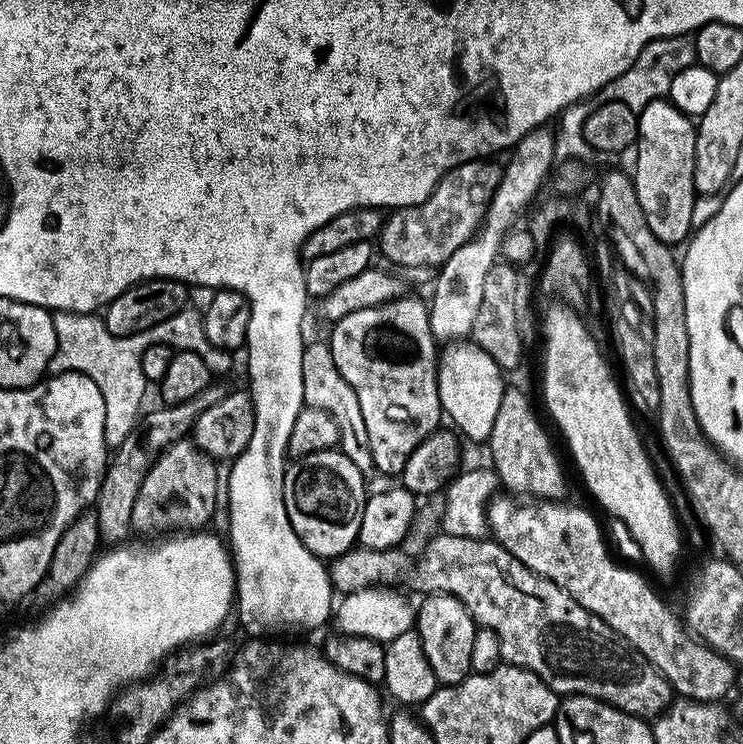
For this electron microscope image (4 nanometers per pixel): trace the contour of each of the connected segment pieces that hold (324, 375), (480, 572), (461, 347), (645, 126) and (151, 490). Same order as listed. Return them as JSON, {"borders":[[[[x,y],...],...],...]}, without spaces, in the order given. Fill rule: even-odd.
{"borders":[[[[316,341],[313,344],[304,345],[304,353],[302,354],[302,386],[304,387],[304,403],[310,407],[317,407],[318,410],[324,410],[333,416],[334,422],[337,423],[338,434],[340,435],[340,441],[338,443],[339,451],[346,454],[346,458],[350,458],[350,462],[354,462],[354,466],[358,466],[358,470],[365,474],[373,471],[372,455],[370,454],[370,438],[366,438],[366,422],[362,418],[362,410],[358,406],[358,394],[354,394],[354,389],[350,387],[350,382],[346,382],[346,378],[342,378],[342,374],[338,374],[338,366],[334,366],[334,354],[331,347],[327,343],[322,341]]],[[[437,534],[415,557],[408,568],[408,584],[419,594],[445,592],[458,598],[472,619],[482,628],[489,628],[498,638],[501,661],[516,664],[542,678],[558,694],[579,694],[604,700],[632,716],[655,718],[673,703],[674,693],[668,680],[650,661],[634,651],[602,618],[590,614],[562,586],[542,578],[527,568],[514,554],[491,538],[452,537]]],[[[471,339],[457,340],[449,345],[446,352],[438,356],[436,377],[438,378],[438,398],[445,417],[452,419],[451,427],[465,441],[487,441],[494,430],[494,418],[498,418],[498,406],[502,406],[502,394],[506,387],[505,373]]],[[[667,98],[650,102],[639,109],[636,117],[636,161],[630,167],[632,185],[650,230],[654,230],[656,237],[669,246],[683,245],[694,231],[696,127],[693,117],[675,108]]],[[[191,439],[177,440],[161,452],[142,478],[138,502],[134,502],[132,527],[168,528],[164,530],[200,530],[214,514],[217,493],[217,461],[207,456]]]]}

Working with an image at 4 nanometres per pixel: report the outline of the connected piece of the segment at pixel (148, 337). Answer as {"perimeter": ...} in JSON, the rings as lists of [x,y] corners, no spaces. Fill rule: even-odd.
{"perimeter":[[[199,307],[184,308],[178,314],[166,318],[166,322],[158,322],[150,330],[129,336],[110,334],[103,319],[96,314],[56,312],[52,321],[58,334],[58,346],[54,350],[54,358],[50,358],[48,372],[81,372],[86,374],[86,378],[94,378],[94,386],[102,390],[102,399],[106,401],[106,442],[112,450],[126,442],[126,437],[130,435],[130,430],[134,430],[145,407],[146,381],[142,374],[142,354],[146,354],[150,346],[165,344],[173,350],[196,352],[214,374],[233,371],[234,368],[233,353],[229,349],[214,346],[214,342],[206,338],[204,317]]]}

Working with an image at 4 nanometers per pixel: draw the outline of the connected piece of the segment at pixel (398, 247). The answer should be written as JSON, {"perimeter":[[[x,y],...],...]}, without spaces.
{"perimeter":[[[491,159],[471,160],[460,164],[454,170],[450,170],[438,182],[436,189],[418,206],[398,208],[391,213],[392,216],[383,221],[378,237],[378,252],[385,256],[392,264],[401,264],[404,268],[432,268],[439,269],[440,265],[458,250],[468,239],[476,234],[476,229],[481,227],[484,214],[488,210],[488,203],[492,201],[494,190],[500,181],[501,165]]]}

